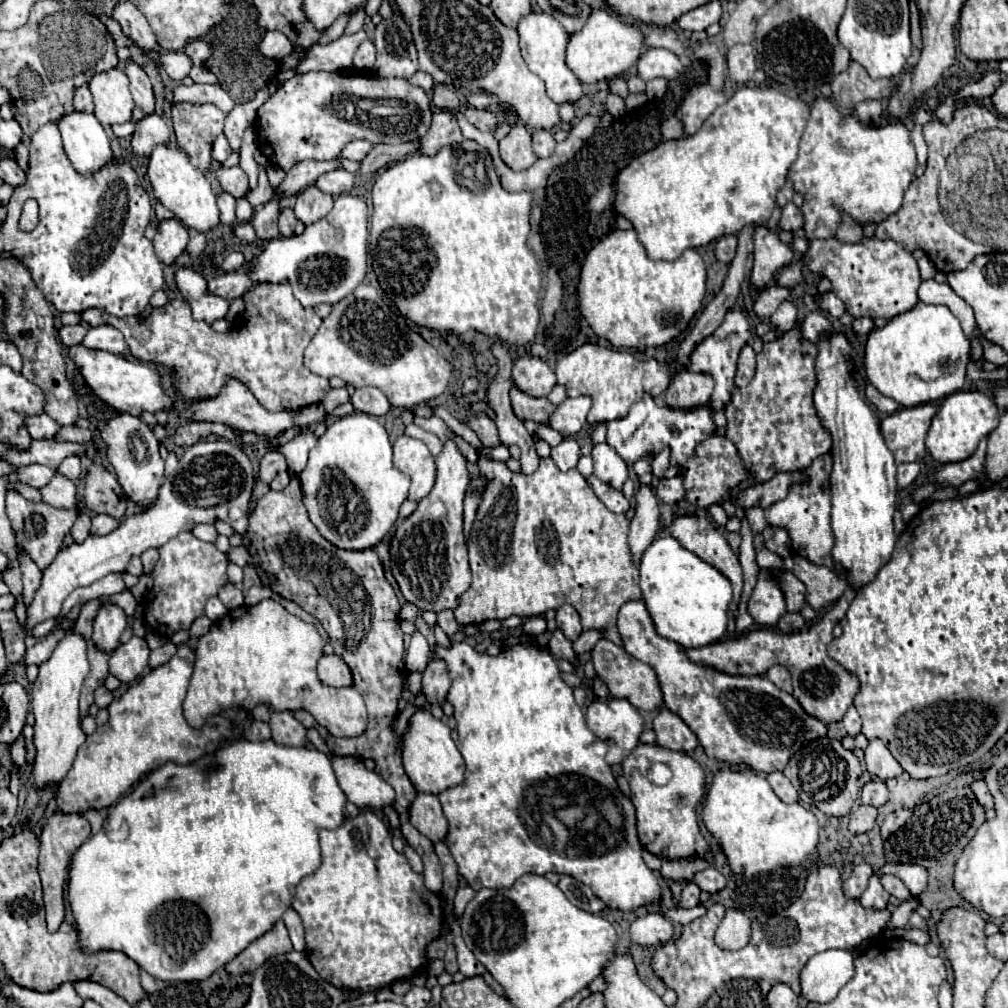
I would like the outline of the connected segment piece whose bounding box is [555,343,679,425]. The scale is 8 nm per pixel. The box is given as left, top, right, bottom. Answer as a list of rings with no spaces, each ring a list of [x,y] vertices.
[[[585,343],[573,353],[563,355],[555,367],[557,385],[567,389],[567,397],[591,397],[593,407],[587,415],[587,423],[591,425],[625,417],[625,413],[629,413],[629,405],[633,405],[633,401],[639,401],[645,393],[649,393],[653,399],[659,397],[661,393],[665,393],[677,371],[679,367],[675,363],[663,365],[655,359],[639,361],[629,351],[613,351],[593,343]]]

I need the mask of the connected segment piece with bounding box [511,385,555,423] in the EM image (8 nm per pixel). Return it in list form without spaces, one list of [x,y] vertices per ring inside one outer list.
[[[515,385],[511,389],[511,407],[521,421],[531,419],[537,423],[545,423],[547,417],[555,411],[555,405],[551,405],[545,397],[541,397],[541,399],[529,397],[527,393],[519,391]]]

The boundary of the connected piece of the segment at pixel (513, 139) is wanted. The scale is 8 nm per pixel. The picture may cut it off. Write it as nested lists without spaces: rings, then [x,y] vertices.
[[[515,123],[511,133],[499,141],[499,153],[505,165],[509,165],[513,171],[529,169],[537,161],[537,155],[531,147],[531,133],[521,123]]]

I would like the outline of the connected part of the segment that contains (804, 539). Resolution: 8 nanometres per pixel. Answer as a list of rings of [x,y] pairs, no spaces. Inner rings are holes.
[[[825,453],[817,457],[813,465],[809,465],[809,469],[803,469],[803,473],[807,475],[807,483],[793,483],[789,487],[789,495],[765,511],[765,519],[773,527],[787,529],[791,547],[801,549],[799,551],[801,557],[805,557],[815,565],[825,565],[829,569],[835,569],[835,561],[831,555],[835,537],[829,517],[831,501],[829,501],[829,481],[827,481],[827,473],[831,473],[831,455]]]

